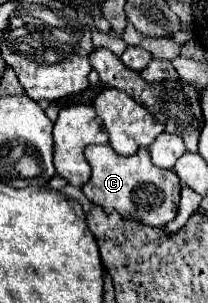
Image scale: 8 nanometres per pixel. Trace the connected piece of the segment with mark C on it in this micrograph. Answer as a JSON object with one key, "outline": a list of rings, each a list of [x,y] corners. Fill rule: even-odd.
{"outline":[[[102,143],[88,145],[84,155],[92,167],[90,181],[82,187],[88,201],[102,207],[106,213],[116,211],[124,219],[152,227],[164,227],[176,217],[180,203],[180,179],[174,171],[154,167],[146,149],[138,149],[134,155],[124,157],[116,153],[108,143]]]}

